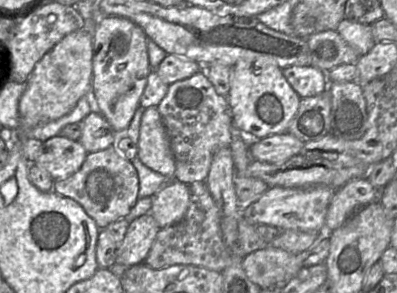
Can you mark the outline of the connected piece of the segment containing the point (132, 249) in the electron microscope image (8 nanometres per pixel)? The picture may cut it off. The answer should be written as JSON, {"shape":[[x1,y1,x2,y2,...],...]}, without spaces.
{"shape":[[150,213,135,218,116,249,116,263,131,267,144,263,160,227]]}

